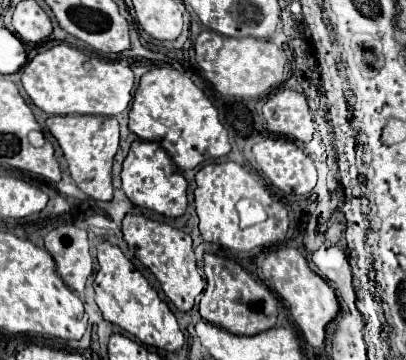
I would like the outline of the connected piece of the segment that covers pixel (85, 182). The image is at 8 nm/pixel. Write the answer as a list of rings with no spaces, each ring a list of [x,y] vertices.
[[[50,116],[46,128],[58,140],[76,186],[94,200],[112,200],[112,162],[118,152],[118,122],[106,116]]]

